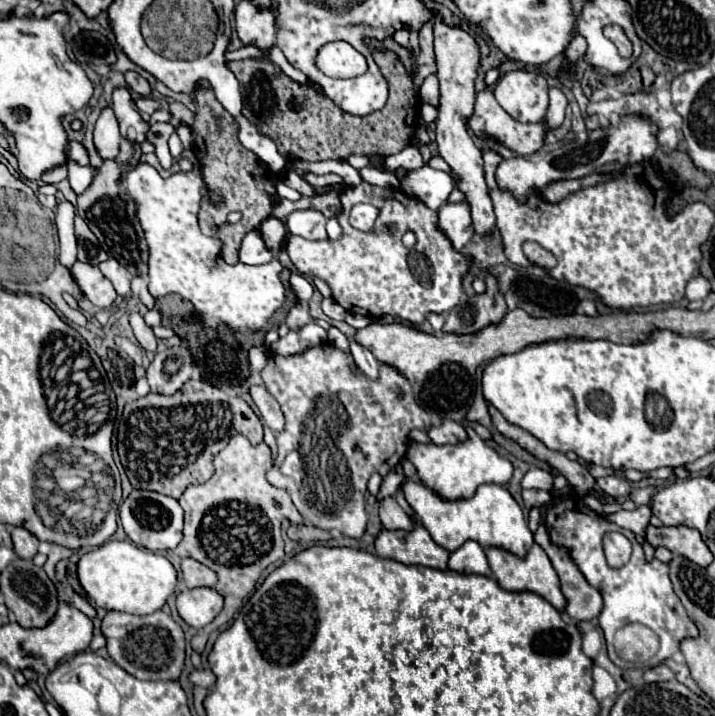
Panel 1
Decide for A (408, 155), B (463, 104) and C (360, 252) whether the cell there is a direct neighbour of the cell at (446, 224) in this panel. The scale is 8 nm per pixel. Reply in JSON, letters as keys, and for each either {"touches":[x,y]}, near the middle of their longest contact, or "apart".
{"A":"apart","B":{"touches":[470,216]},"C":{"touches":[444,233]}}

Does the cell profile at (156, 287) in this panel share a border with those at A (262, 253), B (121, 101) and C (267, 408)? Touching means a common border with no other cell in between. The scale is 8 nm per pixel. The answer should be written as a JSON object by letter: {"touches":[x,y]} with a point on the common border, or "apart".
{"A":{"touches":[256,264]},"B":{"touches":[129,140]},"C":"apart"}

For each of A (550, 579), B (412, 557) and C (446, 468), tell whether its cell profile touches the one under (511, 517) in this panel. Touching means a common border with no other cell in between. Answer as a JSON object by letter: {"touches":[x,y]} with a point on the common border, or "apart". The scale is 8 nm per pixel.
{"A":{"touches":[511,551]},"B":{"touches":[433,538]},"C":{"touches":[459,498]}}

